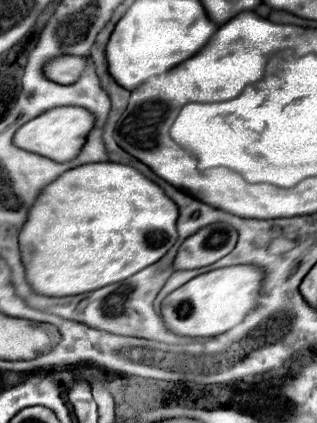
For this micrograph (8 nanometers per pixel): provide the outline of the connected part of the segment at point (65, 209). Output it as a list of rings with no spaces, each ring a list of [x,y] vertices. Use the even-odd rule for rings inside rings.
[[[94,162],[72,168],[40,192],[20,228],[18,246],[26,270],[26,282],[42,296],[74,296],[122,282],[158,262],[172,248],[176,242],[176,216],[176,204],[164,196],[164,190],[132,166]]]

